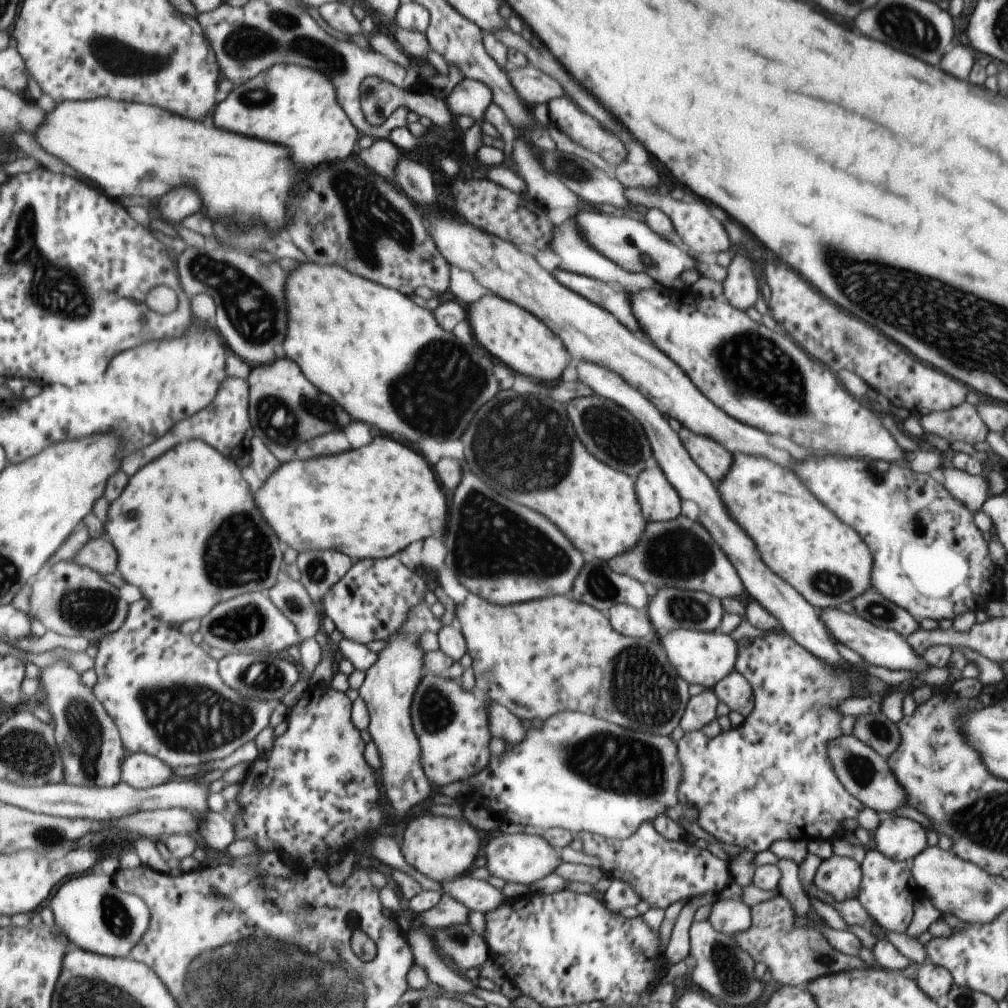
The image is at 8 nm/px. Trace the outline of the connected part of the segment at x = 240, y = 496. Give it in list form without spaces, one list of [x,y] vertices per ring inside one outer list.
[[[195,440],[195,442],[185,442],[183,446],[177,446],[175,450],[163,454],[163,458],[157,458],[155,462],[147,464],[143,470],[139,470],[139,474],[131,476],[126,488],[122,494],[110,505],[108,512],[103,520],[105,538],[115,546],[118,553],[118,571],[121,573],[124,582],[134,585],[141,591],[150,605],[150,610],[156,618],[181,628],[187,622],[198,619],[205,619],[219,604],[233,600],[243,595],[252,593],[264,593],[271,591],[278,583],[279,572],[283,566],[283,556],[285,546],[280,542],[279,536],[275,534],[275,530],[267,524],[267,520],[256,506],[251,488],[247,484],[247,480],[243,478],[241,470],[235,464],[235,460],[226,458],[221,452],[217,452],[213,446],[203,440]]]

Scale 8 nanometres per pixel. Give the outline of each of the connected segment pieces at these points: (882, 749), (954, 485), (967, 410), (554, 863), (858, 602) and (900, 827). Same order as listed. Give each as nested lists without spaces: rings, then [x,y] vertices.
[[[880,711],[855,716],[852,735],[885,758],[898,749],[901,741],[897,724],[888,720]]]
[[[945,463],[933,475],[943,481],[943,487],[950,492],[952,497],[969,508],[971,512],[980,511],[987,496],[991,496],[985,474],[972,476]]]
[[[963,402],[952,410],[931,412],[920,418],[919,425],[925,432],[944,438],[947,443],[963,441],[971,446],[985,441],[988,429],[979,419],[975,406]]]
[[[495,834],[484,844],[483,855],[485,869],[490,876],[497,877],[505,883],[531,885],[541,878],[547,877],[561,862],[559,852],[555,852],[540,836],[529,834]]]
[[[872,587],[850,602],[855,611],[854,615],[866,622],[873,622],[874,626],[893,630],[905,638],[919,629],[918,622],[905,610],[882,598]]]
[[[895,815],[883,816],[873,832],[872,848],[886,858],[913,861],[925,848],[925,832],[921,825]]]

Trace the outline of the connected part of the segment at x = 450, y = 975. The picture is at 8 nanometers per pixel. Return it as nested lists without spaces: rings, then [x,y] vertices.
[[[409,929],[407,934],[409,948],[413,952],[413,962],[425,971],[429,984],[453,994],[471,993],[476,988],[475,984],[445,966],[441,957],[436,954],[431,934],[427,935],[420,929]]]

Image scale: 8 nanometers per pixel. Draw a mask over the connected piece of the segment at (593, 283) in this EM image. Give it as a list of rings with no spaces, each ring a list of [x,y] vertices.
[[[557,268],[553,270],[553,275],[568,290],[578,295],[583,294],[583,298],[587,298],[589,302],[595,302],[603,310],[611,310],[611,314],[615,314],[615,318],[619,318],[623,326],[639,332],[639,324],[631,312],[629,294],[626,290],[621,290],[622,287],[614,287],[597,278],[572,274]]]

